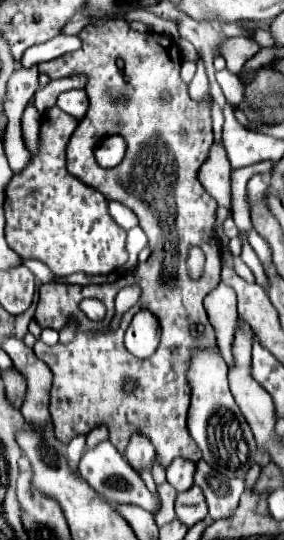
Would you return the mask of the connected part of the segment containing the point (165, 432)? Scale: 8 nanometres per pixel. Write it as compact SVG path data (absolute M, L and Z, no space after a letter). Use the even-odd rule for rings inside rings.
M107 20L101 26L89 24L77 36L81 38L79 50L63 54L61 58L55 58L53 62L43 62L41 66L37 66L39 74L47 74L51 80L67 78L67 76L85 76L87 78L85 92L89 98L89 110L79 120L79 126L67 144L67 170L69 170L69 174L79 178L83 184L99 190L107 200L121 202L137 214L139 226L143 228L143 232L149 238L151 256L147 258L147 262L143 262L135 268L133 276L129 276L129 280L135 280L135 284L141 284L143 292L141 292L139 302L123 314L119 330L109 332L107 338L101 338L101 334L97 334L93 338L93 336L89 336L89 332L101 330L101 322L105 322L105 324L111 322L111 318L115 314L113 302L115 302L117 292L121 290L121 278L111 284L99 284L99 286L65 286L65 284L55 284L55 282L41 284L41 298L39 298L39 304L35 310L35 320L39 322L41 328L61 330L69 318L73 318L73 316L85 318L85 316L77 316L77 314L81 314L79 302L83 298L97 298L107 308L105 318L99 322L93 322L89 318L81 320L77 334L69 344L33 348L35 356L39 360L43 360L49 366L49 370L53 372L53 384L51 384L51 392L49 392L49 412L53 416L55 436L63 444L67 444L77 434L87 434L97 424L105 422L109 426L109 440L121 454L125 452L129 438L137 432L137 434L145 434L145 438L149 438L153 442L157 460L163 468L167 468L175 458L187 458L191 462L197 462L201 458L201 450L187 430L187 408L189 408L189 398L191 398L187 370L189 370L191 350L195 350L195 348L215 350L217 348L215 330L205 314L203 298L220 283L221 271L221 250L219 250L215 235L218 205L205 192L205 188L197 182L197 170L209 156L209 150L213 144L209 106L201 108L199 104L195 104L189 98L187 84L181 82L180 78L179 46L171 38L167 38L163 34L155 34L155 32L145 32L145 34L135 32L129 28L129 24L125 20ZM165 90L169 90L171 102L169 102L169 106L163 108L161 94ZM117 96L123 96L127 100L127 104L125 106L111 104ZM103 134L105 136L119 134L127 142L127 152L125 152L123 162L109 170L101 168L93 156L95 146ZM189 246L199 246L206 256L204 272L199 278L199 282L193 282L185 268L185 258L187 258ZM143 308L149 308L149 312L153 312L159 318L159 326L161 326L161 346L155 350L155 354L151 358L145 358L145 360L133 358L133 354L129 354L129 350L123 344L123 334L125 334L127 326L131 324L131 318ZM127 382L135 384L133 390L129 390L129 392L123 390Z

